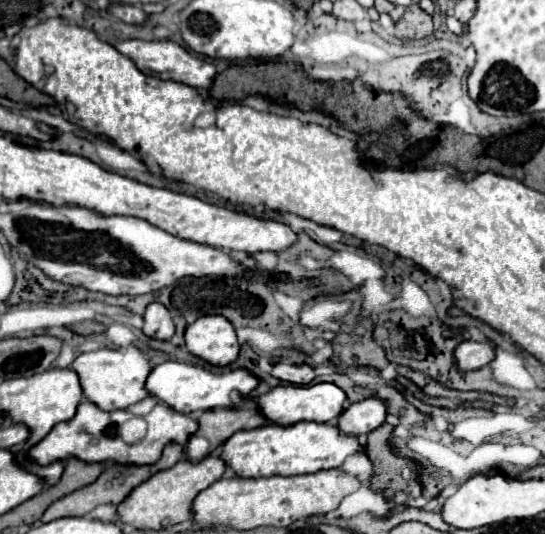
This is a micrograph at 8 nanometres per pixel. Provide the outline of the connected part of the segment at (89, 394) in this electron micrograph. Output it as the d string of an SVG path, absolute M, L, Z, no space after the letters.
M134 345L124 347L124 349L106 347L106 349L82 353L74 359L72 367L80 375L80 383L84 387L84 397L104 411L128 409L130 405L136 405L142 399L146 399L148 397L146 379L154 369L150 359Z

